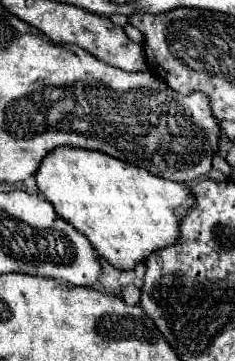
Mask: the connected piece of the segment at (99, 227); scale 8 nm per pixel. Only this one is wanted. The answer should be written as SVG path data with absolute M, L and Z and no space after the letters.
M73 146L53 148L41 160L35 180L39 194L55 206L57 214L91 238L99 256L121 270L131 270L149 252L173 244L179 236L177 220L193 204L189 190L179 182L157 178L109 154Z

